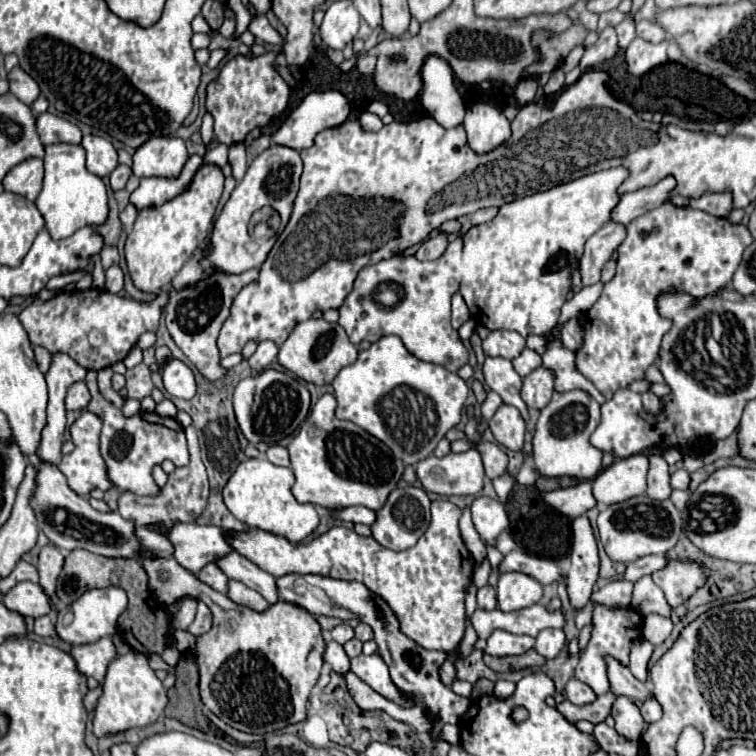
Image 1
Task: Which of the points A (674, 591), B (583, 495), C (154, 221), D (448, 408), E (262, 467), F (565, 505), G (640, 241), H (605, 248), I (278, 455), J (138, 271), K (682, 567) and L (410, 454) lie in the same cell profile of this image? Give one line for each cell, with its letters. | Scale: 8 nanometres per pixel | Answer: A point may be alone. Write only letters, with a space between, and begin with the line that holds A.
A K
B F
C J
D L
E
G
H
I

